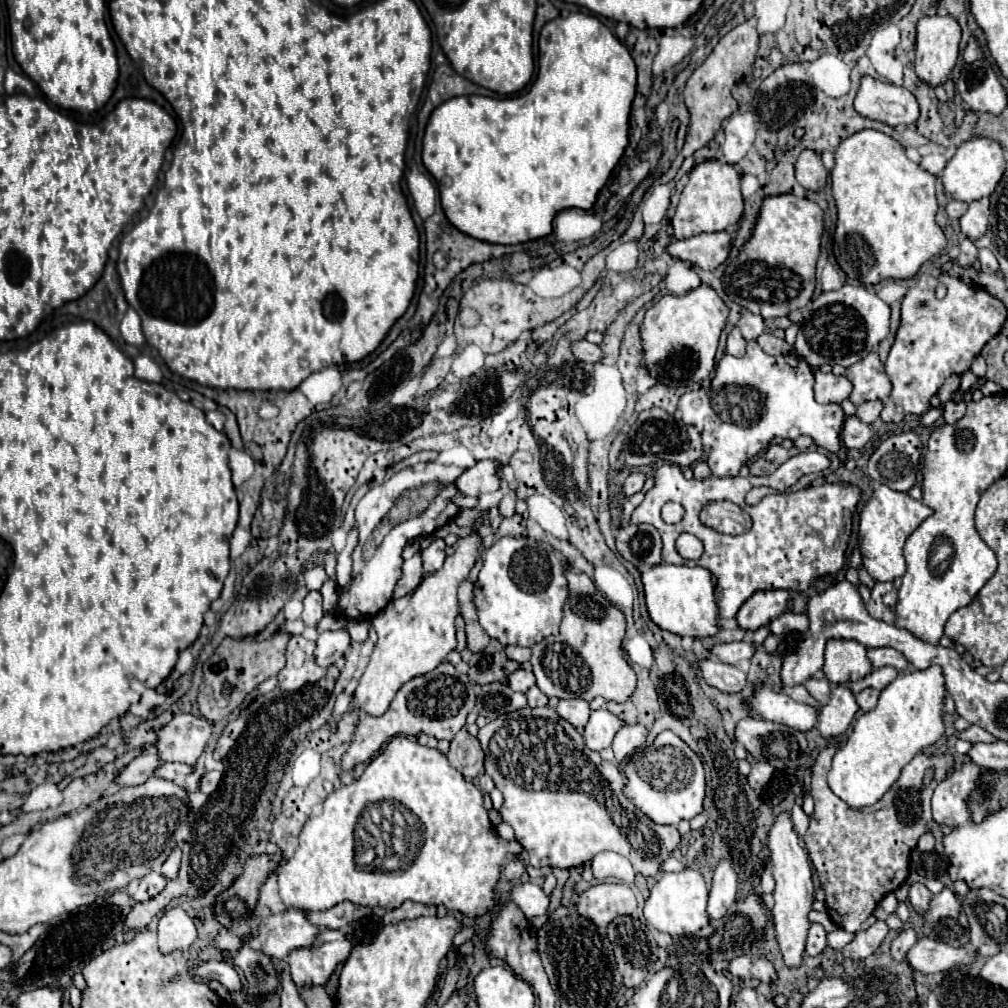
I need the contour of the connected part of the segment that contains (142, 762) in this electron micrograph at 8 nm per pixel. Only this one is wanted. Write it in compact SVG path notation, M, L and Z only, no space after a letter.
M144 749L140 757L132 759L126 767L122 767L116 773L114 783L116 785L140 785L140 783L144 783L154 773L154 769L158 765L160 765L160 761L158 761L156 753L150 751L150 749Z

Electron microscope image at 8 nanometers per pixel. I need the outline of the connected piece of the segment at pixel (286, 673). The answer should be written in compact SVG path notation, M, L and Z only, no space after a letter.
M302 635L290 637L286 645L286 665L278 673L278 685L284 694L293 694L308 683L324 677L326 669L314 665L314 641Z

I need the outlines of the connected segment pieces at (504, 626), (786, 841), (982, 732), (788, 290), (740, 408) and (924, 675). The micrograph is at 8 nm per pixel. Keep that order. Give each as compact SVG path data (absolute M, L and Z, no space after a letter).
M502 537L490 549L484 551L484 565L478 573L478 581L474 583L474 603L478 609L478 619L484 631L502 641L502 645L522 645L530 647L542 637L556 635L562 621L562 605L568 597L568 581L564 577L566 561L556 555L556 551L548 543L530 543L526 537Z
M782 811L774 823L768 829L768 849L770 849L770 865L772 875L776 881L774 889L774 907L772 907L772 919L776 925L776 939L780 943L780 951L784 955L784 961L788 967L798 967L804 955L806 947L806 929L810 927L808 913L812 911L814 903L814 885L812 885L812 871L810 871L810 859L806 849L802 847L790 813Z
M972 725L970 729L958 733L958 737L960 737L960 739L966 739L966 741L970 741L970 743L978 743L978 741L994 743L994 741L998 741L992 733L988 733L986 729L982 729L982 727L978 727L978 725Z
M792 193L764 197L756 217L752 237L740 247L724 275L722 285L730 301L766 317L782 317L794 309L802 309L812 299L816 287L816 261L820 255L822 209L804 197Z
M748 341L746 353L742 357L724 355L718 361L718 369L710 387L682 395L678 401L678 407L682 413L682 421L694 425L700 431L702 447L704 447L704 453L708 455L706 463L712 475L720 478L735 477L739 475L740 467L748 459L764 451L774 437L798 439L800 435L810 435L814 439L814 445L828 449L832 453L840 451L840 431L844 421L842 407L836 403L828 403L828 405L816 403L812 385L814 385L812 367L806 361L802 361L802 357L794 353L772 357L772 355L766 355L756 341Z
M932 665L922 671L900 673L882 693L878 705L862 713L846 745L832 759L828 773L830 789L850 807L874 805L898 779L902 767L922 749L934 745L944 733L946 683L942 667Z

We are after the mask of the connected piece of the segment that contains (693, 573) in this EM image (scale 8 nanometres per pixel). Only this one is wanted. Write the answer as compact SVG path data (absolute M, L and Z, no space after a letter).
M660 563L642 571L642 583L648 615L660 629L680 637L710 637L718 633L718 607L714 599L712 575L708 569Z

